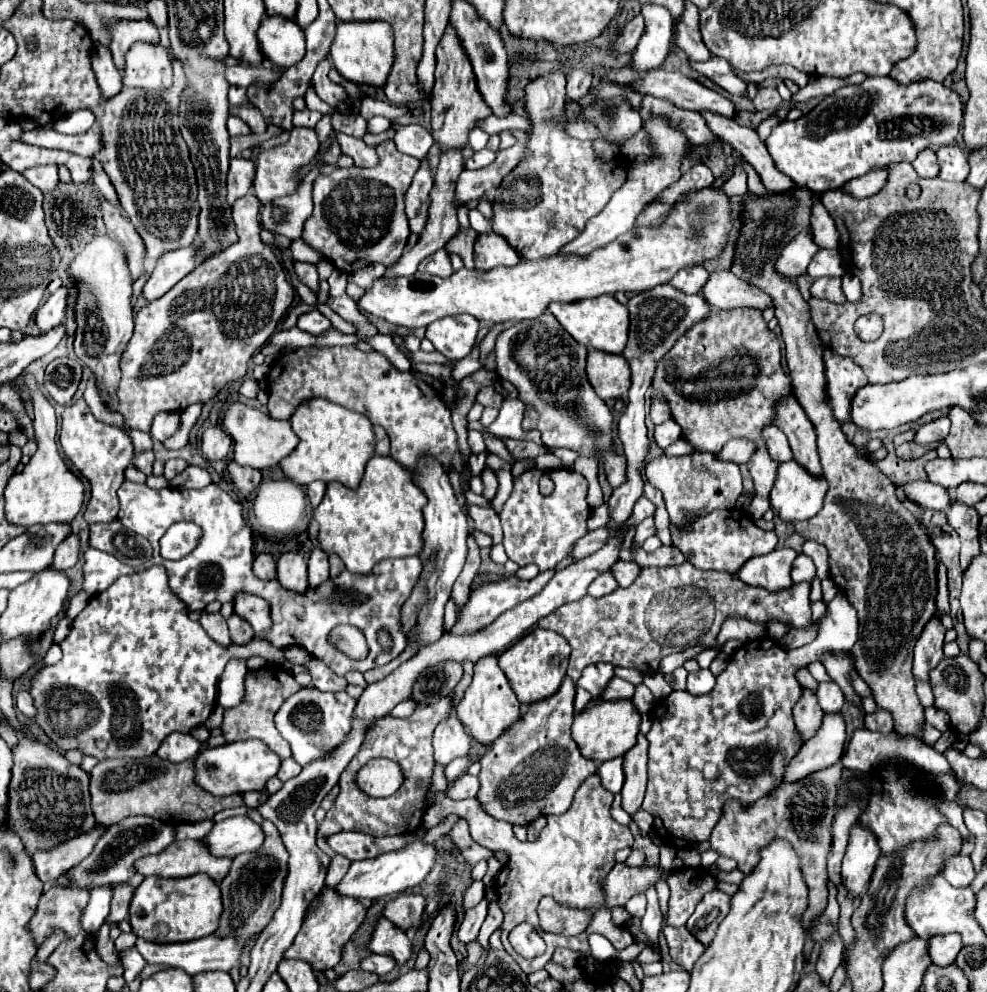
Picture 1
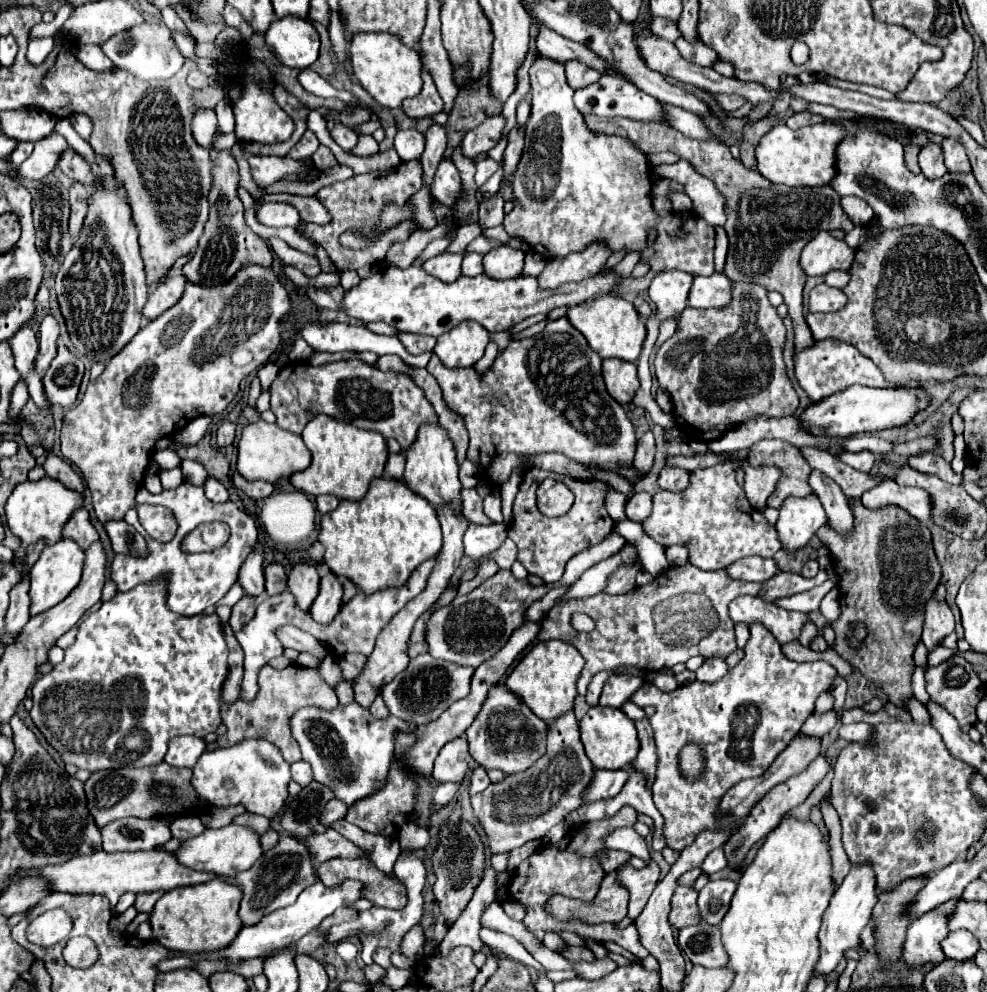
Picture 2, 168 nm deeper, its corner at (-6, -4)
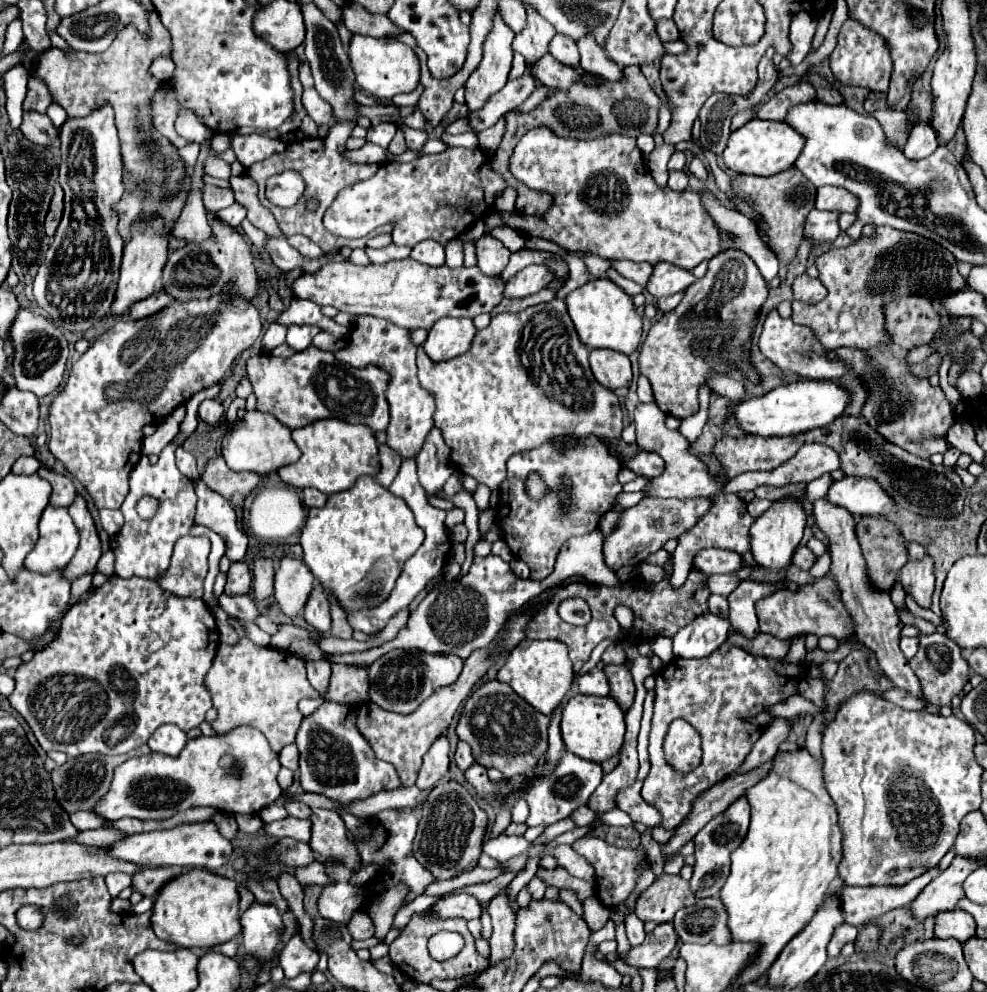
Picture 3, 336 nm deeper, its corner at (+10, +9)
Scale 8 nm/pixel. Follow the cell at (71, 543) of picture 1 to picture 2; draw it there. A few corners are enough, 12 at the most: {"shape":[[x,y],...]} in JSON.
{"shape":[[84,508],[66,522],[62,538],[88,550],[98,540]]}

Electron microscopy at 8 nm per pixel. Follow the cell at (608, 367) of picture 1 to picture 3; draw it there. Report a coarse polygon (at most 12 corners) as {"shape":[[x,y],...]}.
{"shape":[[592,349],[594,377],[608,389],[630,387],[630,359]]}

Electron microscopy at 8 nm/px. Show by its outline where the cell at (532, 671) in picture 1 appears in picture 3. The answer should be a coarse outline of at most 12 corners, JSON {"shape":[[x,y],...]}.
{"shape":[[524,639],[498,671],[544,715],[574,681],[560,641]]}

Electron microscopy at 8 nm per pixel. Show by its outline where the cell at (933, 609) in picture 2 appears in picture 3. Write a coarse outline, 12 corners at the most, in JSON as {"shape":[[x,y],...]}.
{"shape":[[934,559],[908,561],[898,575],[920,607],[930,607]]}

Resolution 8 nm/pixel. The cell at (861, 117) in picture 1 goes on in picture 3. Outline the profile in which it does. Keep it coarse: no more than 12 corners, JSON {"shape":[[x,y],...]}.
{"shape":[[784,121],[732,131],[724,165],[770,177],[798,159],[804,139]]}

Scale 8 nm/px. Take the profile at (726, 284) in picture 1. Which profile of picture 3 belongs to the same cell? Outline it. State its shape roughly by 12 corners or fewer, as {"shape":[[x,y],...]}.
{"shape":[[656,263],[646,289],[652,297],[688,289],[696,277],[670,263]]}

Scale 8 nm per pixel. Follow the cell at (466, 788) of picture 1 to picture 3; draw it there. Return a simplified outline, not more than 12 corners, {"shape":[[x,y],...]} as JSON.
{"shape":[[458,741],[456,763],[466,771],[474,757],[468,743]]}

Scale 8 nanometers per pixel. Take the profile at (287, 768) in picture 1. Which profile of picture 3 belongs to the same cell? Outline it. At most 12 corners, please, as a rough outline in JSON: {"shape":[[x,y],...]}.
{"shape":[[292,743],[280,751],[282,767],[298,769],[298,747]]}

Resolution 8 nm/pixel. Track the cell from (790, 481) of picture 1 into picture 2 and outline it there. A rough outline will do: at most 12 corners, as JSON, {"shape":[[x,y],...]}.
{"shape":[[816,494],[788,496],[782,548],[804,548],[826,520]]}

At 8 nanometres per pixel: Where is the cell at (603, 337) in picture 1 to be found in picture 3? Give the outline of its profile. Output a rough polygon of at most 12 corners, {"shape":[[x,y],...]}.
{"shape":[[606,277],[566,297],[588,349],[638,349],[642,317]]}

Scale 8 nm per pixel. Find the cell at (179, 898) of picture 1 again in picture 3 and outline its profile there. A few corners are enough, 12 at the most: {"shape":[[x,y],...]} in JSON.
{"shape":[[204,869],[166,883],[156,937],[210,949],[240,935],[238,883]]}

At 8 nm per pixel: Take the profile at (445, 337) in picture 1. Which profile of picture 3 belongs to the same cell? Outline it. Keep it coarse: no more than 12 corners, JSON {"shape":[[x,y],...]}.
{"shape":[[438,319],[422,347],[432,361],[464,355],[472,319]]}

